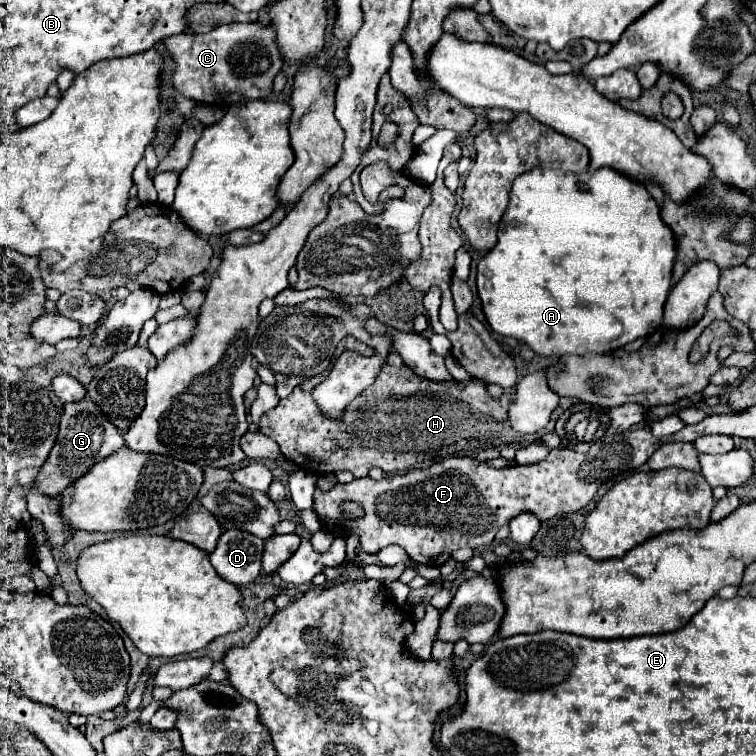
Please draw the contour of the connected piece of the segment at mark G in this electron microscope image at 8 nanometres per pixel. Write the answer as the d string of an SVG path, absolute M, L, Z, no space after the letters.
M90 398L64 404L64 414L62 414L56 444L54 444L48 460L44 462L42 472L36 478L36 486L46 496L56 498L68 484L72 484L76 478L84 476L96 462L104 460L106 456L116 452L120 446L124 446L122 432L114 424L108 424L106 416L100 412L100 408Z

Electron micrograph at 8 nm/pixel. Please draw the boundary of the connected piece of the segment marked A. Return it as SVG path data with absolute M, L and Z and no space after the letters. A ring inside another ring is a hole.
M534 168L512 184L498 242L478 262L478 296L490 328L524 342L538 356L604 354L662 326L674 260L676 238L662 222L660 206L638 180L628 180L612 168L582 174Z

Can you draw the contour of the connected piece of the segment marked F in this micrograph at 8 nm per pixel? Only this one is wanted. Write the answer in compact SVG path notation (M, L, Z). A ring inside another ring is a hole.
M636 428L628 430L622 434L616 434L612 438L604 438L604 442L592 444L590 454L580 454L568 448L556 448L550 450L548 458L530 464L530 466L506 466L506 468L490 468L484 462L478 462L474 458L446 458L442 462L432 464L430 468L424 470L414 470L408 474L396 474L388 476L382 480L372 480L372 478L356 478L350 484L334 484L330 490L316 488L314 492L314 512L318 514L322 528L326 532L340 532L348 534L350 530L358 534L360 548L366 554L376 554L384 546L398 544L402 546L410 560L426 566L436 566L440 568L454 550L458 548L488 548L496 536L496 530L518 516L520 512L534 512L540 520L550 520L560 514L572 514L582 510L598 492L600 482L610 480L610 476L624 474L628 470L634 470L642 466L658 446L664 444L664 440L656 440L648 428ZM346 500L358 502L364 510L364 516L358 518L346 518L342 504Z

